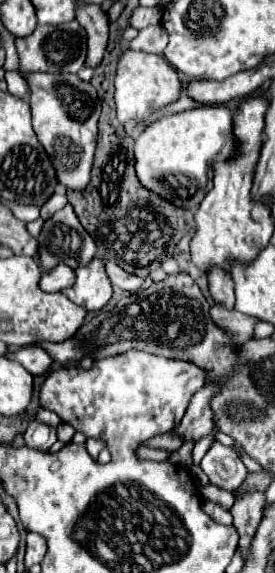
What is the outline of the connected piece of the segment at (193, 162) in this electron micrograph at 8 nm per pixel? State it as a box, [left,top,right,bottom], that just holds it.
[135,104,235,208]

